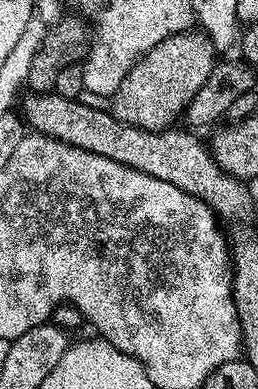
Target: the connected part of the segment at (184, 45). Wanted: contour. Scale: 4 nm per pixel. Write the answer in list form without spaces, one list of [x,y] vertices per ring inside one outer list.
[[[190,29],[179,35],[167,37],[163,41],[159,41],[159,45],[144,52],[133,68],[123,77],[119,89],[111,96],[111,103],[113,103],[111,113],[119,121],[144,131],[163,131],[172,128],[176,124],[173,122],[184,116],[185,109],[195,97],[195,93],[199,93],[199,89],[203,89],[203,81],[207,81],[207,77],[211,77],[214,62],[214,47],[209,42],[209,37],[200,30]]]

